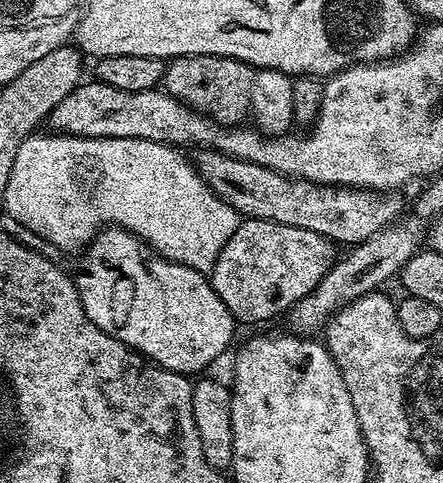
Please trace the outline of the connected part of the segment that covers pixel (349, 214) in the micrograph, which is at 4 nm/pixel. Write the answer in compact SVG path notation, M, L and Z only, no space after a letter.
M199 148L193 156L193 163L199 177L211 187L221 199L240 217L253 220L272 220L281 222L285 226L297 226L305 230L313 230L325 238L334 240L336 245L354 246L373 238L383 228L390 227L400 219L403 204L398 200L398 195L385 192L372 192L365 188L340 188L338 186L324 186L314 184L308 180L296 180L294 176L282 176L280 172L269 170L265 166L257 166L248 160L241 160L218 152L215 148Z

